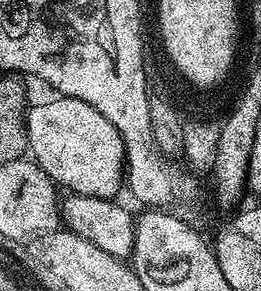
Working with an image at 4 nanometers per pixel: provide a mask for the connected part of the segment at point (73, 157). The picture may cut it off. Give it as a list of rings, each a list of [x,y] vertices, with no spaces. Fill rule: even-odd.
[[[54,96],[51,102],[38,102],[35,106],[33,103],[26,112],[26,145],[33,161],[38,163],[38,169],[59,187],[67,186],[65,189],[71,194],[114,198],[117,190],[123,189],[126,149],[120,132],[116,132],[116,128],[112,128],[92,104],[84,104],[84,100]]]

